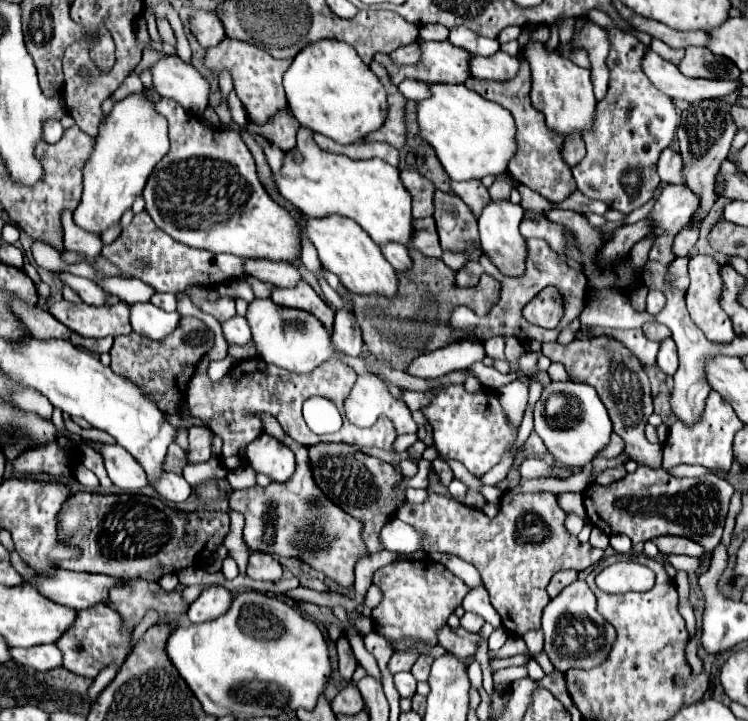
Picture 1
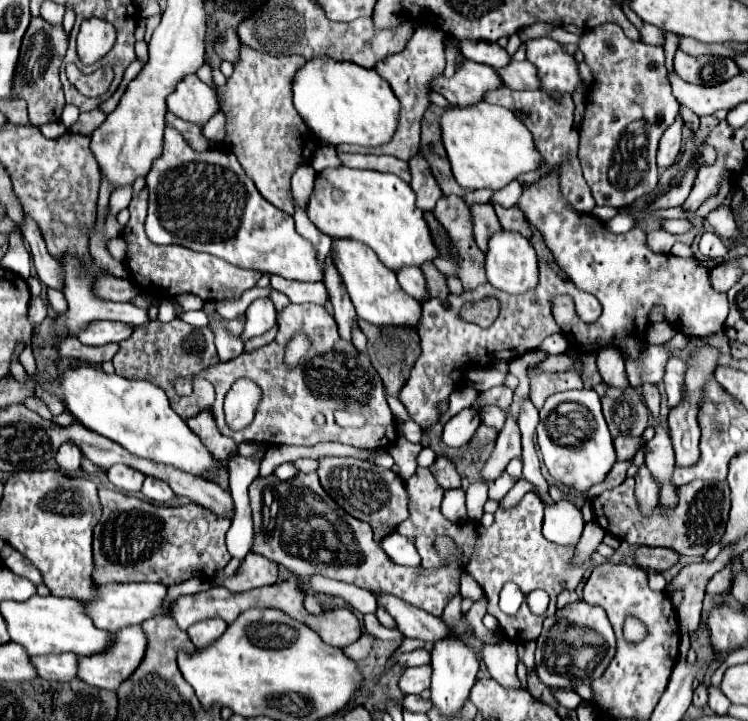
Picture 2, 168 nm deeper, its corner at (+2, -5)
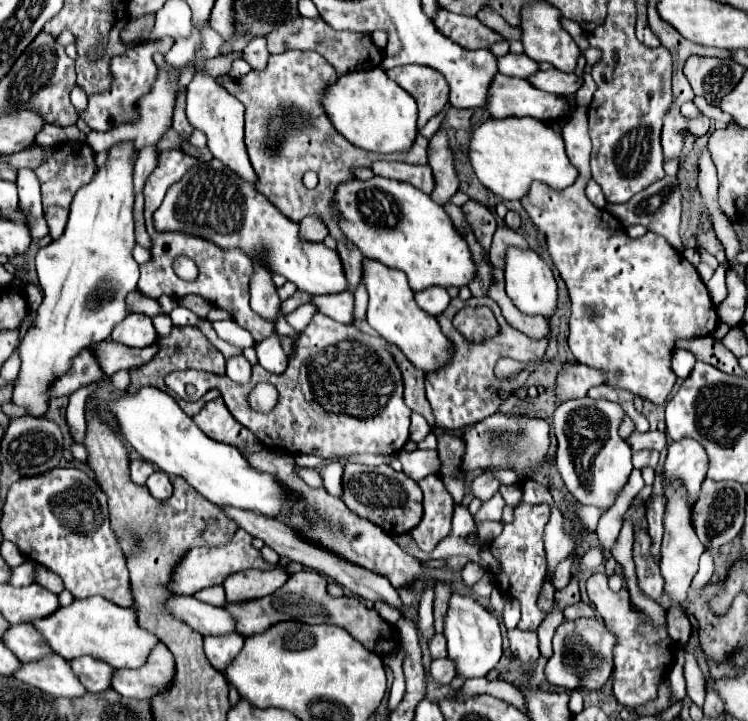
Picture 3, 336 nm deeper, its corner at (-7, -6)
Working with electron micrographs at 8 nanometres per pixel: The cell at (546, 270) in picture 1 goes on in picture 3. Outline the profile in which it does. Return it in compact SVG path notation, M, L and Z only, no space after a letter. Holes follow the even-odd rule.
M487 296L469 298L467 302L463 302L461 298L453 298L449 302L449 308L441 316L437 316L437 322L439 322L443 334L447 336L447 340L453 344L453 352L451 352L451 360L445 366L437 368L435 372L425 374L425 390L427 390L427 400L429 400L433 416L435 416L435 426L443 428L443 430L457 430L461 426L475 424L475 422L481 422L483 418L491 416L493 412L497 412L497 406L505 398L509 398L517 388L521 388L525 384L525 380L529 378L529 374L523 370L511 382L503 382L495 376L495 362L499 358L513 358L517 362L537 360L547 350L549 338L551 338L551 332L549 332L541 340L529 340L529 336L525 336L523 332L517 332L515 328L511 328L505 322L497 302L493 302ZM465 306L489 306L495 312L495 318L499 322L499 334L495 338L485 338L483 342L471 342L463 334L459 334L453 328L451 320Z

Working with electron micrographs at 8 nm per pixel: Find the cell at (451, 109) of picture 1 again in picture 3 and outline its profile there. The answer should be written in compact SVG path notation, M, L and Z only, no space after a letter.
M507 116L505 120L489 118L475 126L469 140L469 162L479 182L503 200L521 200L533 180L561 190L571 186L577 178L577 170L565 154L561 134L545 122L525 116Z

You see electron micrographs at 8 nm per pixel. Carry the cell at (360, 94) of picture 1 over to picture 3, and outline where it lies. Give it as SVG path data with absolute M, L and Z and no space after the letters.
M381 68L347 72L345 76L337 78L335 84L329 84L329 88L325 88L321 104L337 132L341 132L351 144L361 146L363 150L381 154L401 152L405 148L411 148L417 136L415 100Z

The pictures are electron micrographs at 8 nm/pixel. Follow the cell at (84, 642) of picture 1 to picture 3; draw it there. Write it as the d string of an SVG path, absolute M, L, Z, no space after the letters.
M157 644L149 654L149 660L137 670L115 670L111 688L125 698L147 700L155 692L163 692L173 680L173 654L165 644Z

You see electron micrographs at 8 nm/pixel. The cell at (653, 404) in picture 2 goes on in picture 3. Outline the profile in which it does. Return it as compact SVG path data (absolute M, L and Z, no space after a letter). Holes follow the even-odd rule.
M577 106L577 108L575 108L571 120L563 126L561 136L563 136L563 140L565 140L565 148L567 148L567 156L569 156L569 160L571 160L573 166L579 170L577 180L575 180L569 188L563 188L563 190L551 190L547 184L533 182L531 188L529 188L529 192L527 192L527 196L521 200L521 206L525 208L525 212L529 214L529 218L533 220L533 224L535 224L535 226L545 234L545 238L547 238L547 248L549 248L549 254L551 254L551 260L553 260L553 264L557 266L561 278L563 278L565 284L567 284L569 298L571 298L571 318L569 318L569 338L567 338L569 348L571 348L571 352L573 352L573 356L575 356L577 362L603 370L605 376L607 376L605 384L609 384L609 386L613 386L613 388L629 390L629 392L633 392L633 394L639 394L639 396L643 396L645 400L649 400L649 402L653 402L653 404L659 406L659 404L667 402L667 396L671 394L673 384L675 384L675 378L677 378L675 372L671 370L671 350L675 348L675 340L677 340L677 338L699 338L699 336L709 336L709 334L713 334L715 328L717 328L717 324L719 324L719 316L717 316L715 304L711 302L709 290L707 290L707 286L703 284L703 280L699 278L695 266L689 264L689 260L685 260L685 258L681 256L681 252L677 252L675 248L671 248L671 244L669 244L663 236L657 236L657 234L647 232L645 236L633 240L633 238L627 236L625 228L621 226L621 222L619 222L613 214L609 214L607 210L599 210L599 208L595 208L595 206L587 200L587 196L585 196L585 184L587 184L589 178L591 178L591 170L589 170L591 140L589 140L589 134L587 134L587 108L585 108L585 106ZM587 306L593 306L593 308L595 308L595 316L593 316L593 318L589 318L589 316L585 314L585 308L587 308ZM615 372L621 372L621 376L615 378Z

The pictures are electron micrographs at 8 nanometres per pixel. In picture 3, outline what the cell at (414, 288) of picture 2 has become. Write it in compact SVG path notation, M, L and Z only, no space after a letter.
M425 288L425 292L415 292L417 304L429 312L431 316L439 316L447 304L449 304L449 294L445 288Z

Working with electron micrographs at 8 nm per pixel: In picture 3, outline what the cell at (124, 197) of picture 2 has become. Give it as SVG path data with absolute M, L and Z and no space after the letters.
M147 146L139 152L137 160L135 160L135 172L133 172L133 182L135 182L135 194L143 192L145 180L147 176L155 170L157 166L157 154L155 154L155 146Z

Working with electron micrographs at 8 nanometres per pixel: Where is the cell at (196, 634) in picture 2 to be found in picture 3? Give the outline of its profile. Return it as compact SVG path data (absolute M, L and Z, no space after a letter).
M231 632L231 634L225 634L225 636L205 636L203 638L205 654L207 654L209 662L213 664L213 668L223 672L225 666L241 652L243 640L245 638L237 632Z

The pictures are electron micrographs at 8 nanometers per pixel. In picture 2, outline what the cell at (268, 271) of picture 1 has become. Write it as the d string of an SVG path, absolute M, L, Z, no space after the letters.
M272 275L270 285L276 291L282 291L284 295L288 295L292 303L324 305L328 301L328 289L324 287L324 283L294 283L288 279L280 279L278 275Z

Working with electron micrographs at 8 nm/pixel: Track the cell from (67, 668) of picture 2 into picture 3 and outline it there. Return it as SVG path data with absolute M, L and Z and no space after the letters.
M91 656L73 658L69 664L73 668L73 674L81 678L81 682L85 684L87 692L103 692L109 688L111 674L113 674L113 668L109 664L99 662Z

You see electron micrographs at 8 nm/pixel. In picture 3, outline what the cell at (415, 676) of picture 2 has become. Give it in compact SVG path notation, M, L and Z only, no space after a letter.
M441 658L441 660L433 660L431 668L429 668L429 676L439 684L449 684L455 678L455 664L449 658Z

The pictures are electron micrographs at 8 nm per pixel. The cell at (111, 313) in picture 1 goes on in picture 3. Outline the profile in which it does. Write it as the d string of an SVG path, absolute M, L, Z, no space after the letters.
M129 314L123 322L119 322L113 328L111 340L119 342L119 344L125 344L125 346L145 348L145 346L151 346L157 340L157 332L155 332L149 316Z

